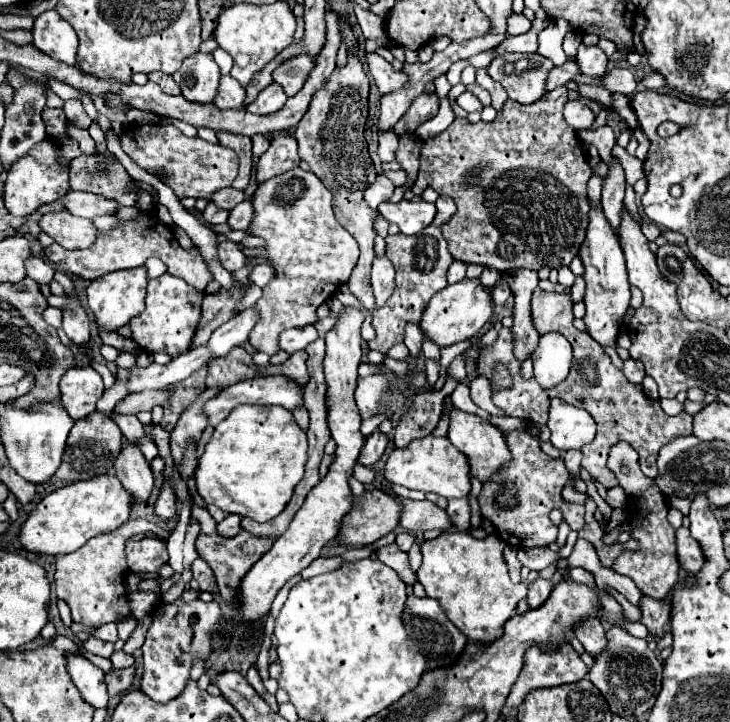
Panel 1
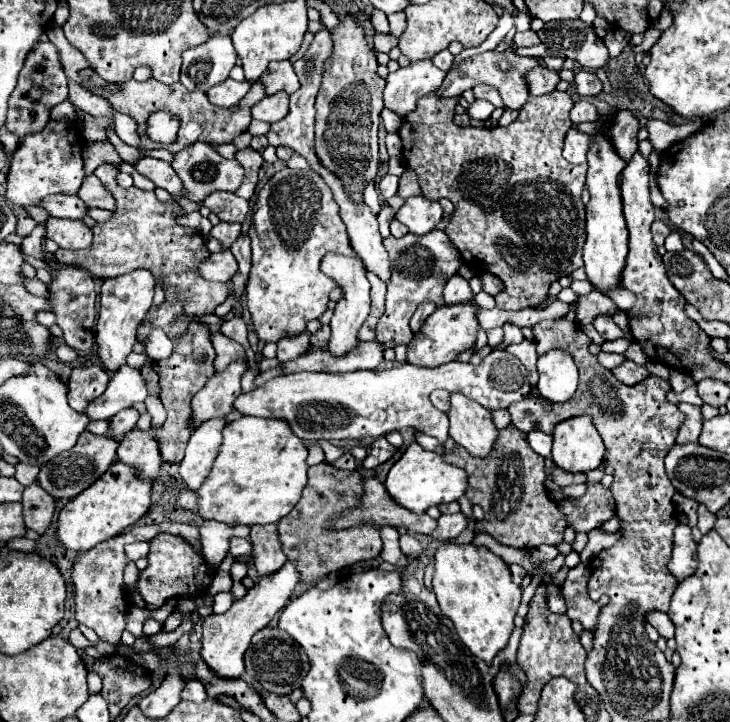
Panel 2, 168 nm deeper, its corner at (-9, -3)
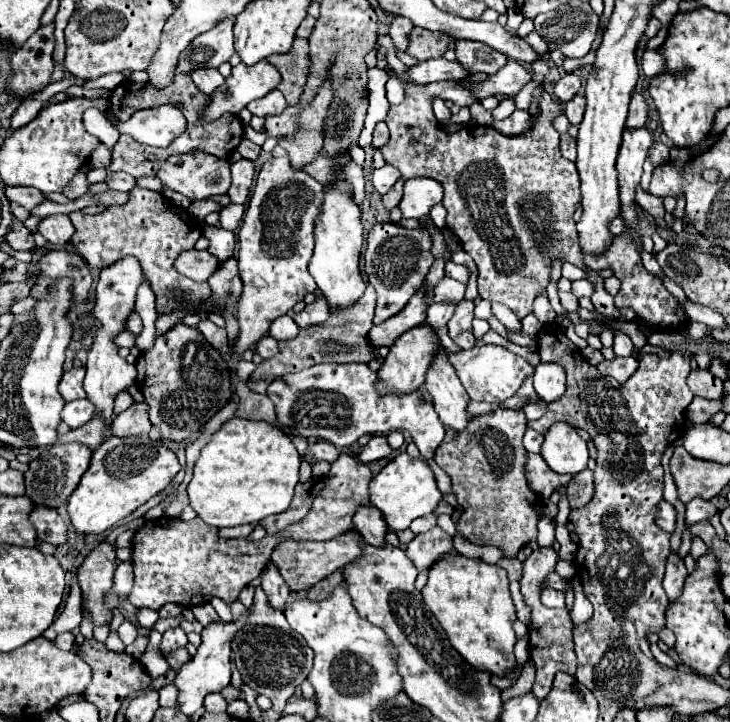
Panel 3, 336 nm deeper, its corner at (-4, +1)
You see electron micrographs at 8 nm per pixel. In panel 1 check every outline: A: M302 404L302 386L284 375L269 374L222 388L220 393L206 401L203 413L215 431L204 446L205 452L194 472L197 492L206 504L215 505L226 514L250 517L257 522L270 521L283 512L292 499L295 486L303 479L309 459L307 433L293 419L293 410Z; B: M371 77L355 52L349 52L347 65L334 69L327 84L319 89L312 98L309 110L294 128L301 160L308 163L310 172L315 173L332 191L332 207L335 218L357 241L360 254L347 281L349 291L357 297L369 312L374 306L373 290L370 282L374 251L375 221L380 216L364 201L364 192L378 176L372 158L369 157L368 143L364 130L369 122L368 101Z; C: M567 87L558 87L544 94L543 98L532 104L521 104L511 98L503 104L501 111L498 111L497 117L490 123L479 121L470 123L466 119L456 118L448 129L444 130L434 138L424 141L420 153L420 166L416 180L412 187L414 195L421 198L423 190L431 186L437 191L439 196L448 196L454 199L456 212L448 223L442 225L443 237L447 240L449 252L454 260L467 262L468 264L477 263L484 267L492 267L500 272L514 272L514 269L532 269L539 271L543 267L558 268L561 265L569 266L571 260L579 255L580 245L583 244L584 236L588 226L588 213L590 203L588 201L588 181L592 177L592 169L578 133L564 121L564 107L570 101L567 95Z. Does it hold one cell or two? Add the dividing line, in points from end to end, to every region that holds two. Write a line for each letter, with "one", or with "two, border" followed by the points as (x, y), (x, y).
A: two, border (292, 412), (276, 404), (261, 406), (239, 404), (215, 427)
B: one
C: one

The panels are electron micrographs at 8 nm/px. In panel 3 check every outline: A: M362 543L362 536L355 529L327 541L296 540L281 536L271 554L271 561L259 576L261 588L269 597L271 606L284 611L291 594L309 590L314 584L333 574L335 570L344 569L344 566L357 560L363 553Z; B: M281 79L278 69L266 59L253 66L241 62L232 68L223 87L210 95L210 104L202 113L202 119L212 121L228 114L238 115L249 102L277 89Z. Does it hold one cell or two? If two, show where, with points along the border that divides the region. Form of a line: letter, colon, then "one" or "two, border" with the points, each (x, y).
A: two, border (272, 560), (282, 577), (291, 593)
B: one

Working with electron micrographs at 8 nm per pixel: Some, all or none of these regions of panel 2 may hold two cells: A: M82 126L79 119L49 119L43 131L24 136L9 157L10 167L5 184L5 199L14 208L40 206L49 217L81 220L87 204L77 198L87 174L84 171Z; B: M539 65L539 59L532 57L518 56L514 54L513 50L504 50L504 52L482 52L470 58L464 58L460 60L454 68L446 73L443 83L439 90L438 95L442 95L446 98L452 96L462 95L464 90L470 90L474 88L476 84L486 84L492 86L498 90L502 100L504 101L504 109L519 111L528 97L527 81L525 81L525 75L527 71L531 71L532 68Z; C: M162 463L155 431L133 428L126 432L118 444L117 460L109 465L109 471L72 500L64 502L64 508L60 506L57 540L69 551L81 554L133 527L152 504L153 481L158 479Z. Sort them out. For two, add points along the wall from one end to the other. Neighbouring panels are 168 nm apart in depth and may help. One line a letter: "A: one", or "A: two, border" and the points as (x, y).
A: two, border (76, 195), (68, 193), (50, 194), (36, 204)
B: one
C: two, border (117, 459), (119, 458), (125, 463), (134, 466), (141, 477), (152, 481)

